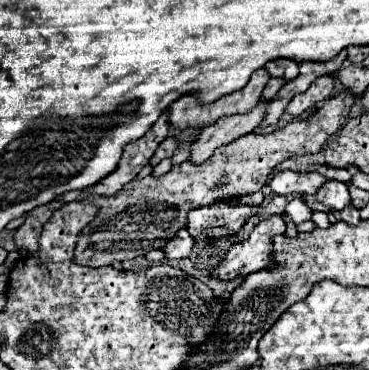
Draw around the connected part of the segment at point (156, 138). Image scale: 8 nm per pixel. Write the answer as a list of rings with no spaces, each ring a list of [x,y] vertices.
[[[164,111],[162,117],[148,129],[148,133],[140,139],[140,141],[134,141],[130,143],[126,149],[124,149],[124,155],[120,159],[120,165],[114,173],[110,173],[110,177],[102,179],[98,185],[90,187],[92,193],[98,193],[98,195],[114,195],[118,193],[128,181],[132,181],[138,171],[148,165],[150,157],[154,155],[156,147],[168,137],[170,133],[170,125],[166,125],[166,117],[168,113]]]

